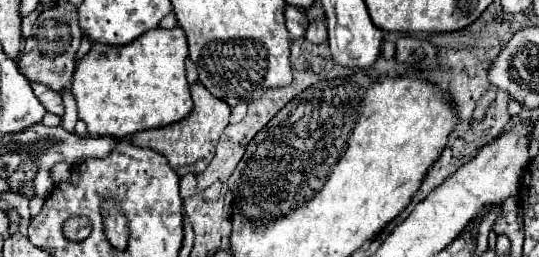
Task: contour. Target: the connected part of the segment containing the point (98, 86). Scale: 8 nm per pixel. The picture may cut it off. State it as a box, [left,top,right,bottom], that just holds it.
[72,27,192,139]

